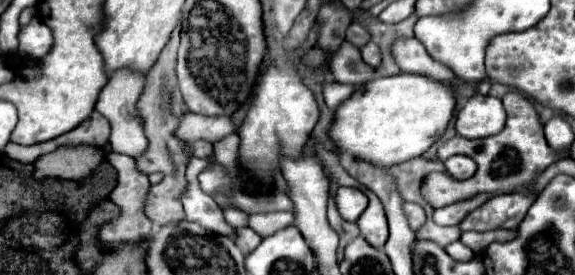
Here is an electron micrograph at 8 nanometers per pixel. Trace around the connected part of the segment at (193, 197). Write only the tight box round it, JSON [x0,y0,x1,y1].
[182,174,232,236]

